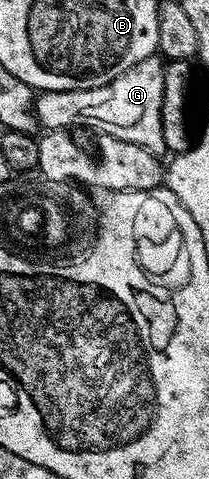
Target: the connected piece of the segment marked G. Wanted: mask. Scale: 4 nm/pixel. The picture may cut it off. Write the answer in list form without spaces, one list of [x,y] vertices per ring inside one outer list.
[[[155,54],[144,58],[144,62],[136,62],[136,66],[124,70],[120,78],[112,78],[112,82],[99,88],[38,92],[34,102],[34,114],[43,129],[102,128],[98,130],[103,136],[144,146],[144,150],[161,157],[166,152],[164,130],[160,126],[160,114],[164,106],[165,69],[163,57]]]

